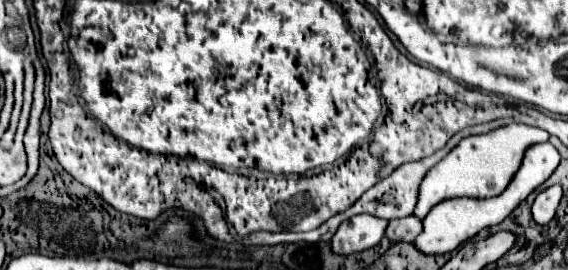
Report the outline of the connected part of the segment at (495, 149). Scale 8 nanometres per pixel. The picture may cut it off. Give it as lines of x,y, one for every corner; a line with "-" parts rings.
511,123
483,135
465,137
443,161
439,161
431,171
427,171
427,175
423,177
423,185
419,187
419,199
413,215
425,219
433,205
451,197
497,197
503,189
507,189
509,181
517,173
525,149
543,141
549,141
547,131
523,123

